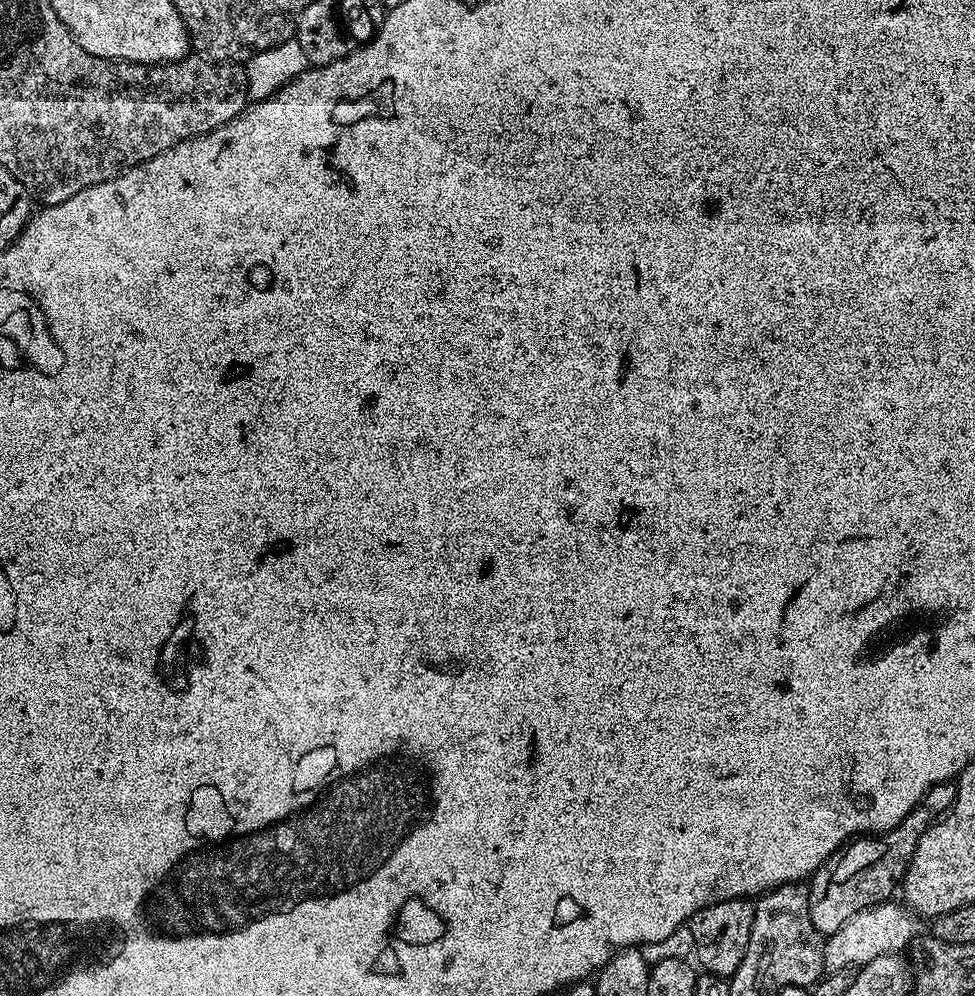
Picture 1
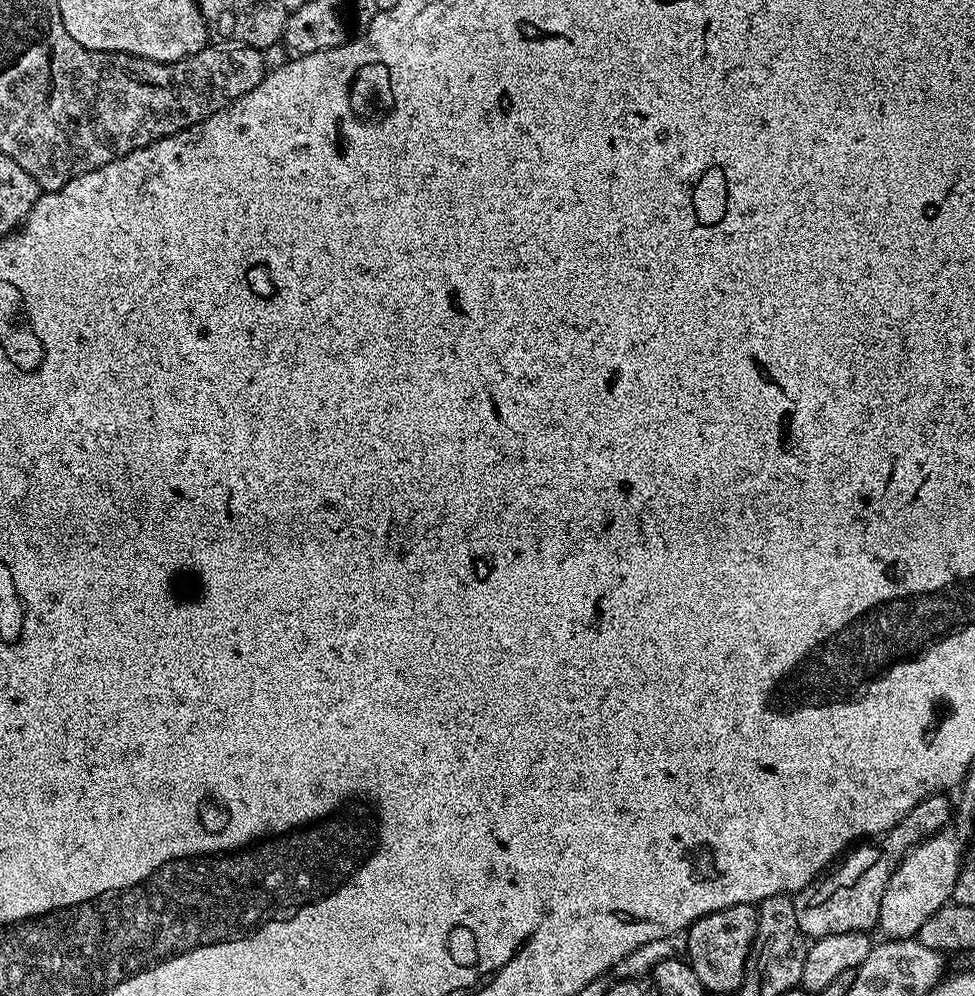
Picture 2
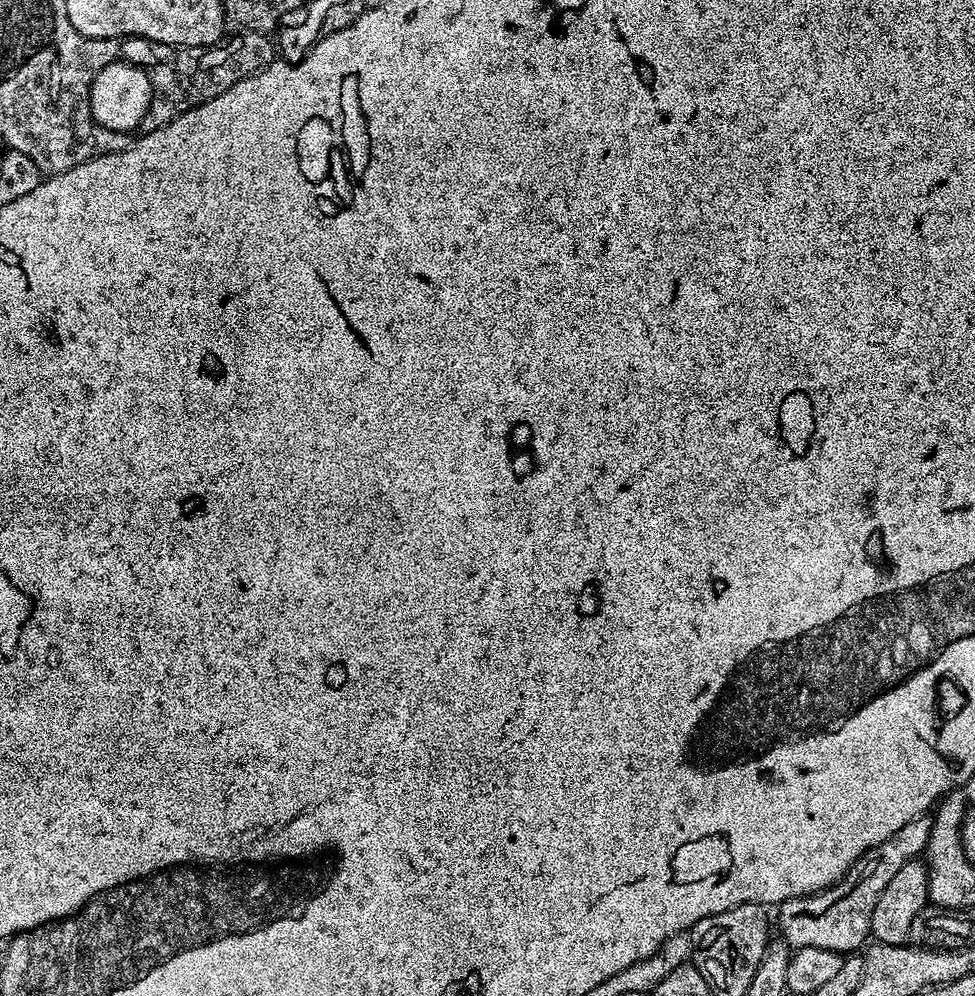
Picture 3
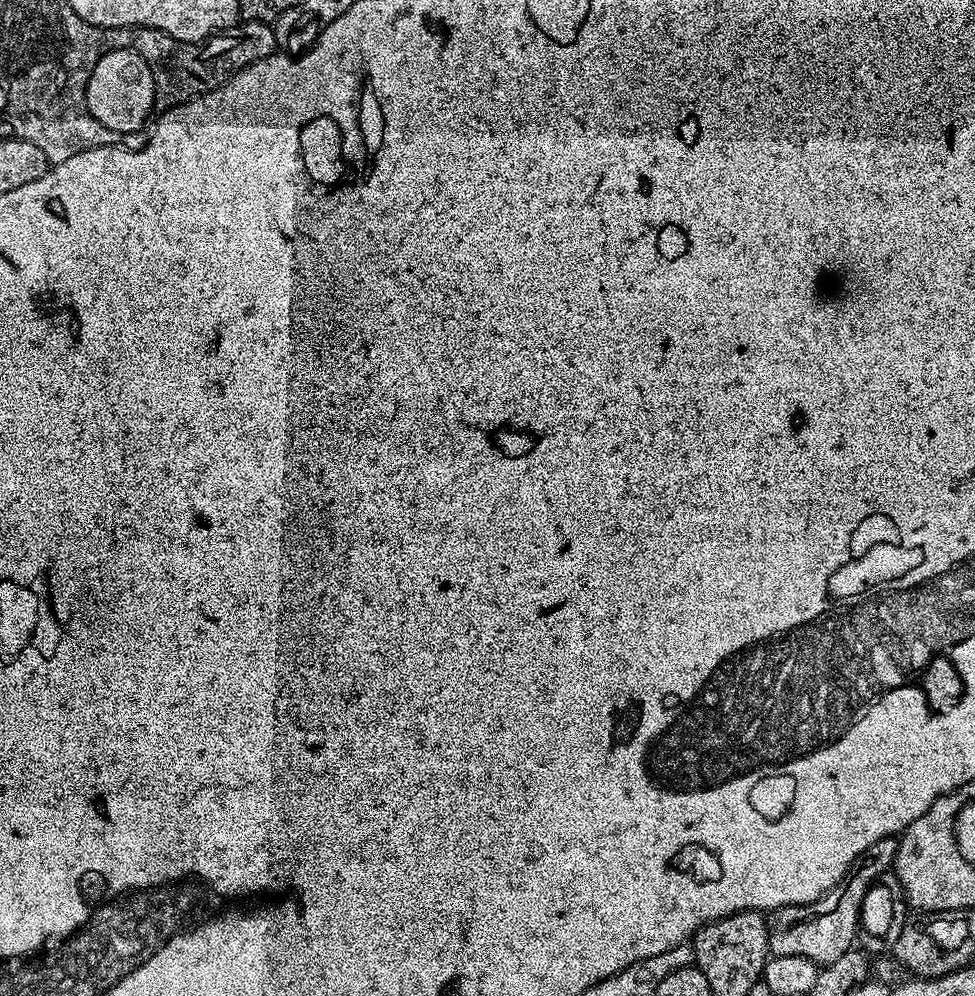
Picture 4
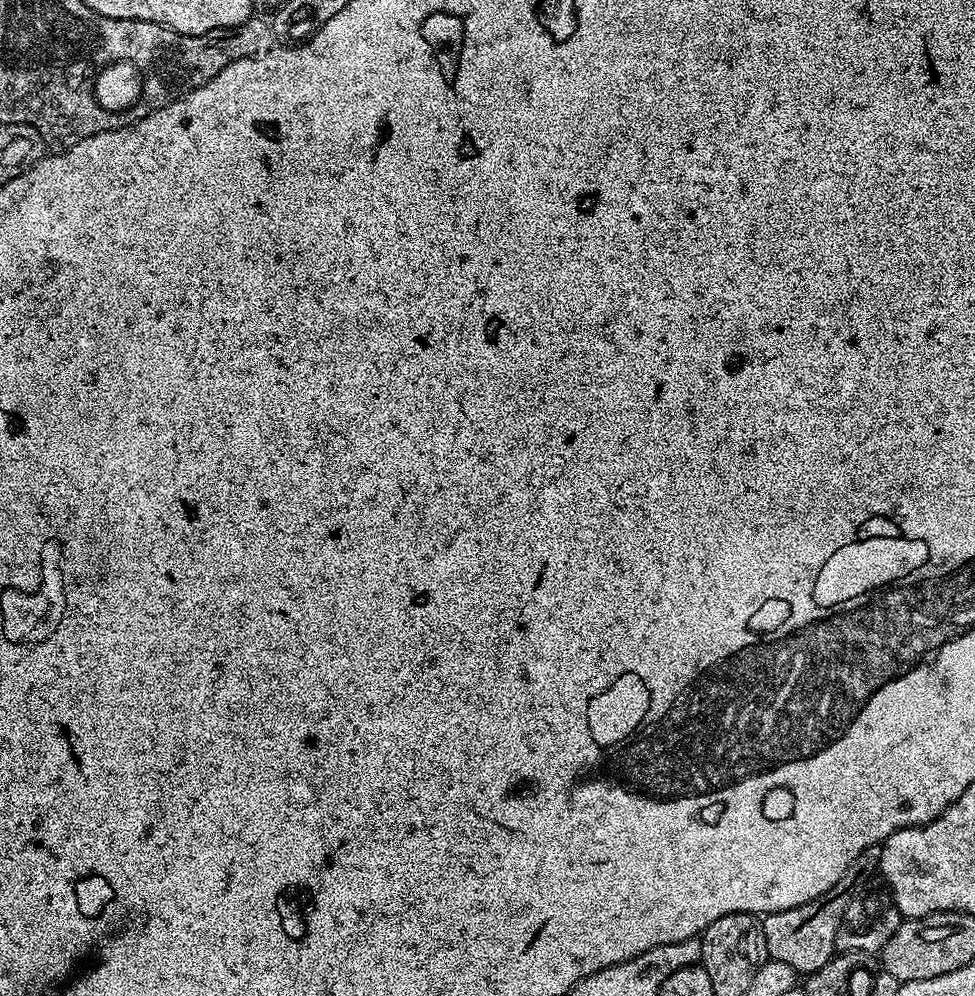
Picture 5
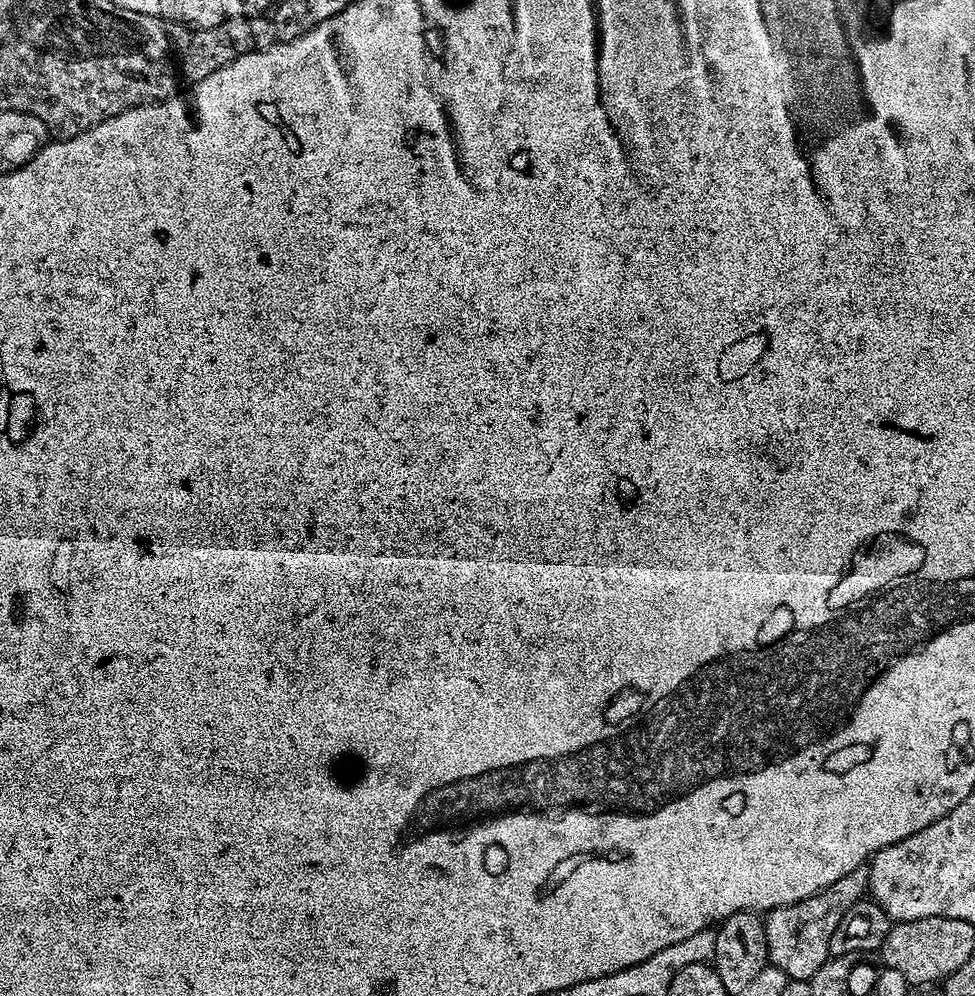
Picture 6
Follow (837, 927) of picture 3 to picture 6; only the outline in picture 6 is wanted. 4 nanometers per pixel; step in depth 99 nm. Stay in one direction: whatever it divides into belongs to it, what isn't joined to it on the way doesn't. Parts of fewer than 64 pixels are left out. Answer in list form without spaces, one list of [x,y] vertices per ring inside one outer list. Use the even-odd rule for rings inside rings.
[[[868,864],[850,870],[838,882],[834,882],[824,891],[806,898],[802,902],[787,904],[774,908],[763,917],[766,930],[766,946],[771,967],[782,970],[789,980],[806,980],[812,977],[814,970],[828,960],[830,938],[838,922],[842,922],[842,914],[850,906],[865,899],[868,892]]]

